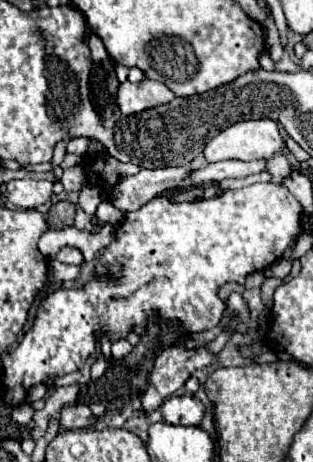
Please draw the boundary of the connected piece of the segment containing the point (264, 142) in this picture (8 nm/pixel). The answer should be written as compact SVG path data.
M245 120L221 130L203 150L207 162L271 158L281 150L283 138L273 120Z

